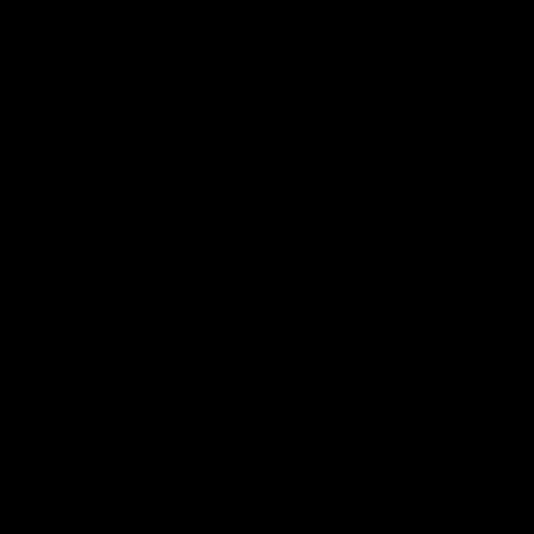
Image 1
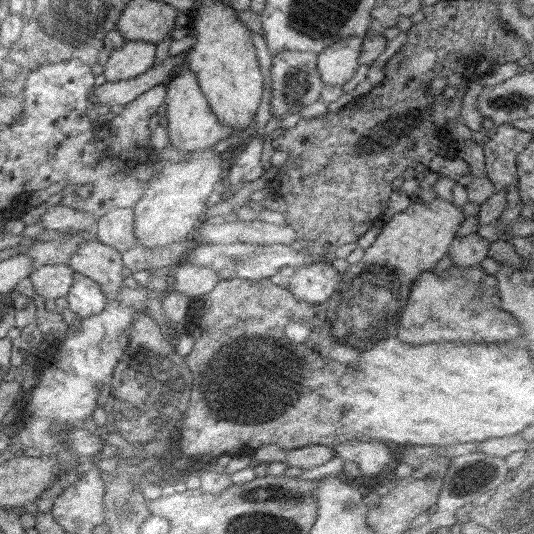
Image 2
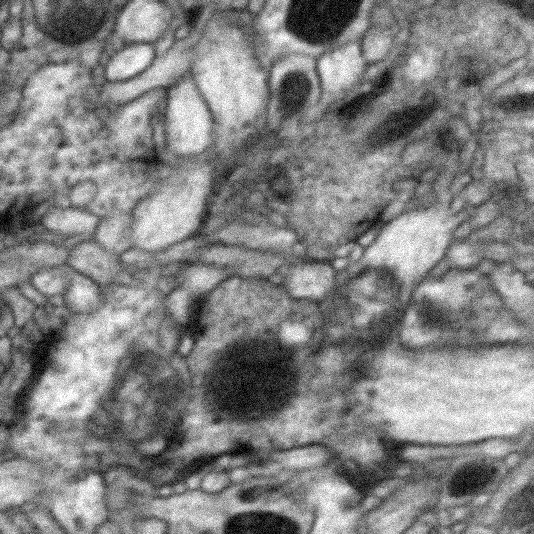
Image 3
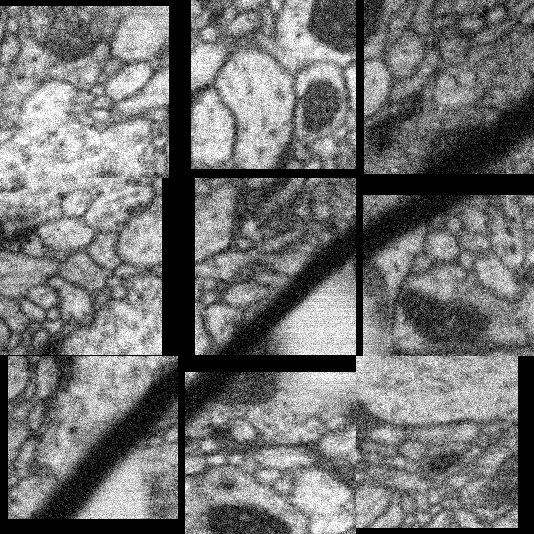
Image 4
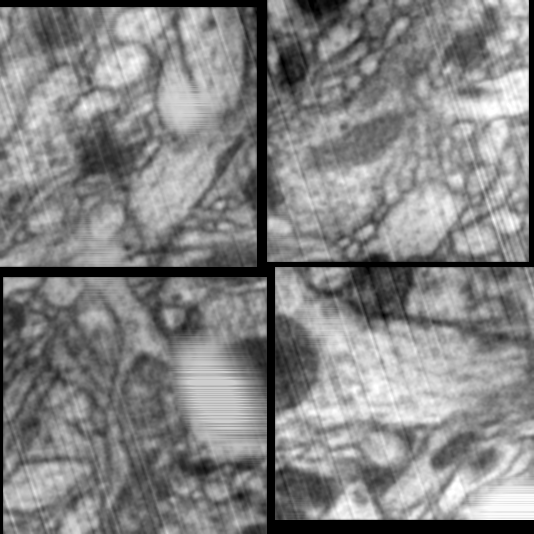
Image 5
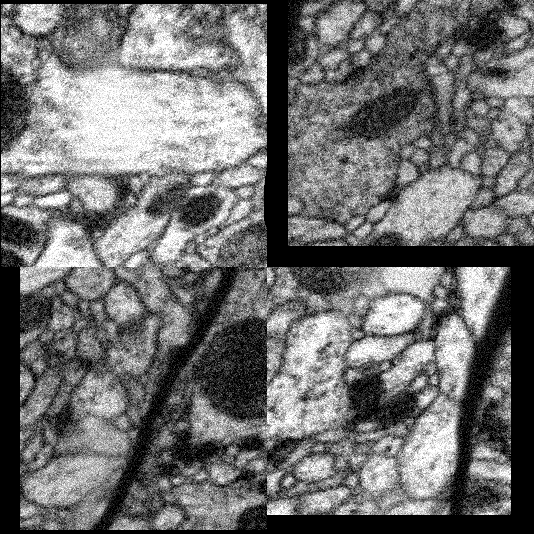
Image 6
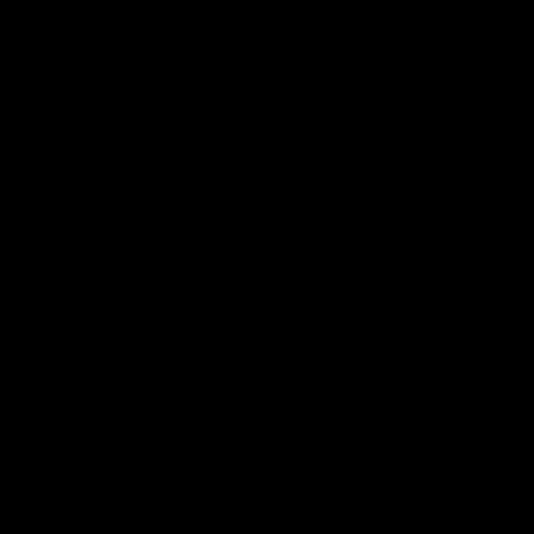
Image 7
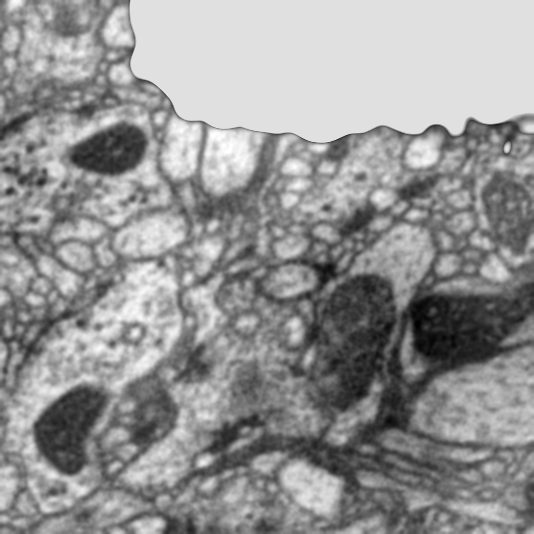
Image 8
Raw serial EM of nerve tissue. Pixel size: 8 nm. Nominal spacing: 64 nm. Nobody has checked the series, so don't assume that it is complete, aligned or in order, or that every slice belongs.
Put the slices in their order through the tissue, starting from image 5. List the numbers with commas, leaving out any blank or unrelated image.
5, 6, 2, 3, 4, 8

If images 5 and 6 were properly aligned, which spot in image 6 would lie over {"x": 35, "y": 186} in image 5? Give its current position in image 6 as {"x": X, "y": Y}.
{"x": 302, "y": 431}

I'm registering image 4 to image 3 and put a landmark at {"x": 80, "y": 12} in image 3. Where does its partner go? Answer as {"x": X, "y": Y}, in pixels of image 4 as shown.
{"x": 78, "y": 27}

